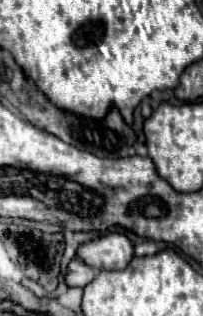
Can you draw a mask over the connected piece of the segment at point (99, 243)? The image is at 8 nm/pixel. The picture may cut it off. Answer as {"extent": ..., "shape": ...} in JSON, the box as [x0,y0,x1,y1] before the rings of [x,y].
{"extent":[78,233,134,269],"shape":[[[108,233],[78,247],[78,257],[92,269],[126,269],[134,257],[130,239],[122,233]]]}

